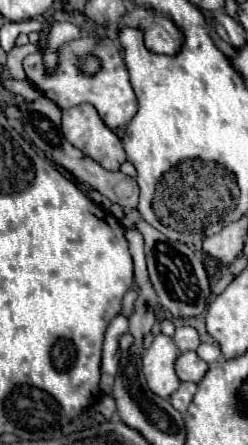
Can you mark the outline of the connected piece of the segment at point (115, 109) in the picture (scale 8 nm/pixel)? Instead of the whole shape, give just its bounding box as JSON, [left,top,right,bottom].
[23,35,137,127]

